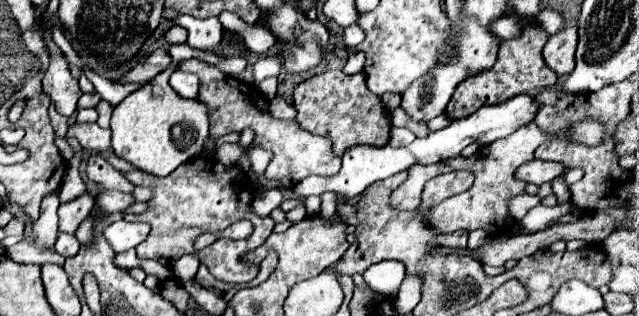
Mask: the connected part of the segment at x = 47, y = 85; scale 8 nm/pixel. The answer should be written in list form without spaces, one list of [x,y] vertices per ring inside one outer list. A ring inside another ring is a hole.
[[[44,16],[44,26],[46,26],[44,38],[46,38],[48,48],[52,52],[52,62],[50,62],[50,68],[44,76],[44,80],[42,80],[42,90],[44,90],[44,94],[50,96],[50,100],[54,102],[56,110],[62,116],[70,116],[76,110],[76,102],[82,96],[82,90],[78,88],[78,80],[72,78],[70,72],[66,70],[68,62],[64,60],[60,48],[50,38],[50,20],[48,20],[48,16]]]

